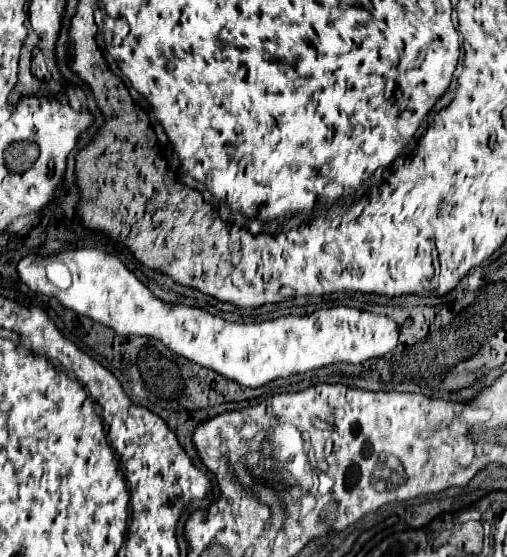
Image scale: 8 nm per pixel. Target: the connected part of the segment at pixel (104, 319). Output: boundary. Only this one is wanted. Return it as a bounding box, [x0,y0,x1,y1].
[16,248,400,388]

